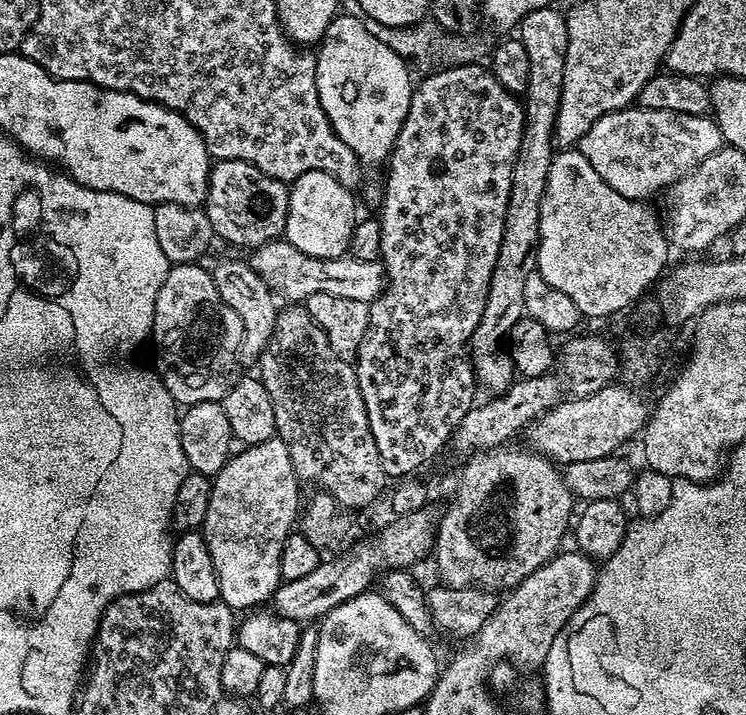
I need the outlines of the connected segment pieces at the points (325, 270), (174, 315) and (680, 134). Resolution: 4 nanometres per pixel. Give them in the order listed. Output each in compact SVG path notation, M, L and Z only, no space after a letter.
M281 238L272 240L251 253L248 263L272 291L284 294L290 302L302 302L311 294L331 294L372 303L386 287L383 265L379 261L362 262L351 256L338 259L314 259Z
M199 263L169 267L152 306L151 343L156 344L164 363L158 368L160 379L169 397L180 406L220 400L233 383L240 360L242 322L222 302L211 271L200 267Z
M639 106L599 116L578 141L578 150L598 170L598 178L633 201L645 201L659 188L667 189L722 147L724 135L711 115L674 114Z

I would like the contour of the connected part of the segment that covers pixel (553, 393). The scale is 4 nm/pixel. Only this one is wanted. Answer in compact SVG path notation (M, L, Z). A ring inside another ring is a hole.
M551 375L526 376L517 379L505 392L488 398L485 404L477 403L464 417L460 425L452 431L450 448L453 448L461 458L476 455L486 448L497 448L503 445L516 431L523 429L529 422L537 420L543 412L550 411L560 403L562 393L561 385L551 380Z

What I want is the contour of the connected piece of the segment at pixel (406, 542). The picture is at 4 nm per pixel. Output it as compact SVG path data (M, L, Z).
M425 510L415 512L409 516L397 516L389 519L389 524L377 536L366 537L361 544L354 545L349 552L344 552L341 556L334 557L333 560L328 560L328 558L321 559L320 565L311 574L305 574L303 578L294 578L281 583L274 597L274 605L276 604L276 608L274 607L275 615L285 616L297 622L319 621L330 610L342 606L350 598L354 598L358 594L369 591L371 584L368 583L375 578L376 574L378 576L389 570L411 569L413 567L411 564L418 563L427 552L429 555L433 551L438 520L435 515L432 517L430 513L431 511Z

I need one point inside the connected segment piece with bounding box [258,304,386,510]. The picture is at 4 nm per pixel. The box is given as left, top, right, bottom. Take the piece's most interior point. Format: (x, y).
(318, 410)

